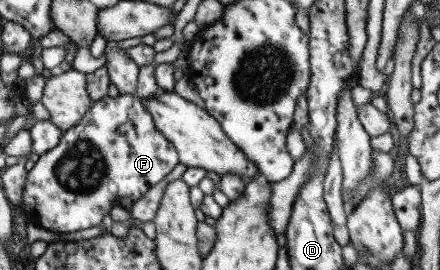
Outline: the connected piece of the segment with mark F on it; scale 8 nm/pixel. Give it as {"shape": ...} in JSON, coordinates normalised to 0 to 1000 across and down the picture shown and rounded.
{"shape":[[[275,352],[266,359],[236,356],[198,404],[198,419],[180,441],[175,463],[166,474],[152,478],[134,507],[134,530],[86,578],[84,596],[77,596],[75,615],[61,633],[57,670],[52,674],[48,756],[45,770],[77,830],[107,856],[123,863],[161,863],[161,856],[180,856],[182,848],[202,848],[227,826],[234,793],[245,789],[252,767],[261,756],[270,763],[273,737],[291,733],[298,752],[305,752],[334,711],[334,704],[370,670],[370,656],[393,626],[395,611],[405,604],[405,574],[398,548],[375,519],[366,493],[352,481],[348,444],[339,419],[330,415],[330,400],[320,393],[320,370],[309,352]]]}

